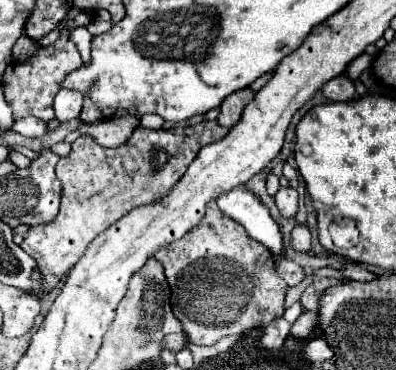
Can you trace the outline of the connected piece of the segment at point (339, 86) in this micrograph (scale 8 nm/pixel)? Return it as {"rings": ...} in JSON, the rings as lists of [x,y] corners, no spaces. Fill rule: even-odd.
{"rings":[[[341,74],[333,80],[329,80],[323,86],[323,94],[327,100],[331,102],[345,102],[345,100],[353,100],[355,98],[355,84],[351,82],[351,78],[347,78],[347,74]]]}

